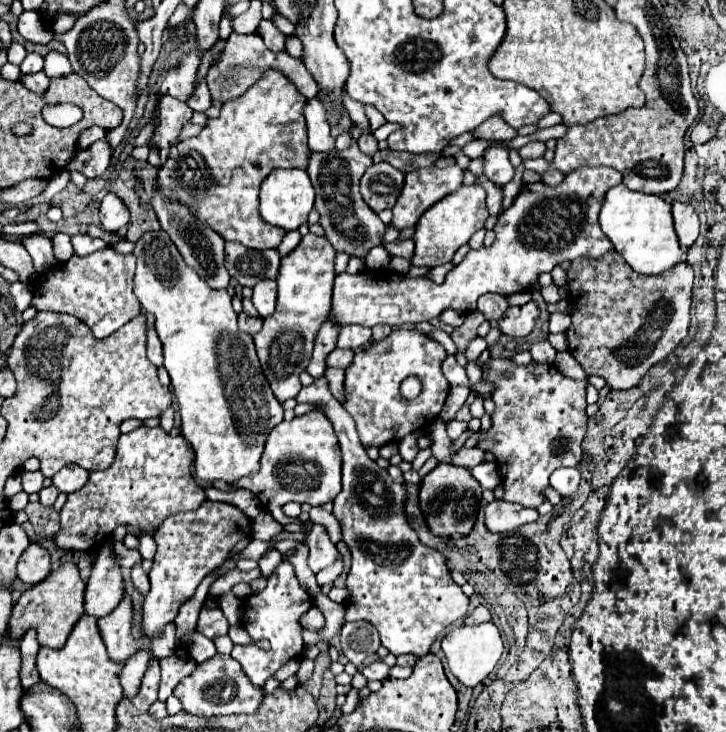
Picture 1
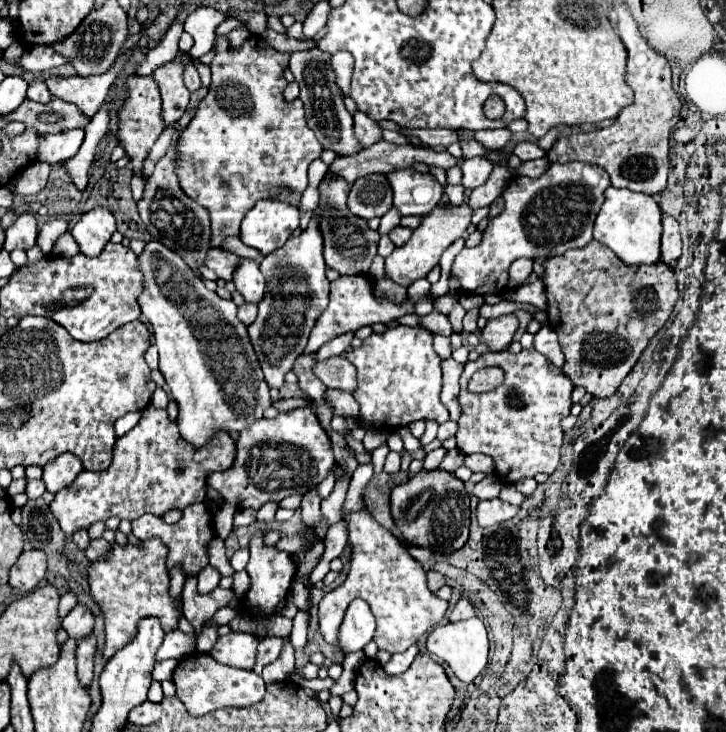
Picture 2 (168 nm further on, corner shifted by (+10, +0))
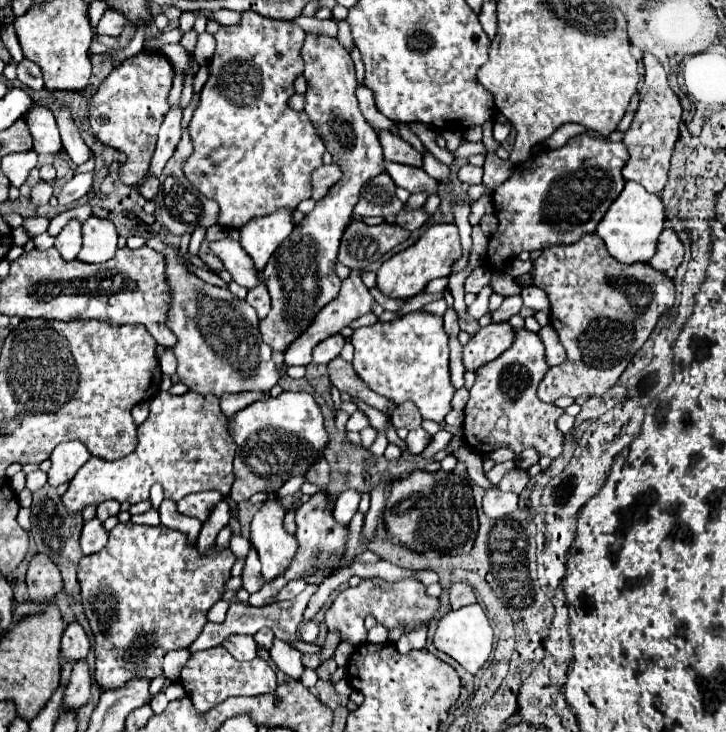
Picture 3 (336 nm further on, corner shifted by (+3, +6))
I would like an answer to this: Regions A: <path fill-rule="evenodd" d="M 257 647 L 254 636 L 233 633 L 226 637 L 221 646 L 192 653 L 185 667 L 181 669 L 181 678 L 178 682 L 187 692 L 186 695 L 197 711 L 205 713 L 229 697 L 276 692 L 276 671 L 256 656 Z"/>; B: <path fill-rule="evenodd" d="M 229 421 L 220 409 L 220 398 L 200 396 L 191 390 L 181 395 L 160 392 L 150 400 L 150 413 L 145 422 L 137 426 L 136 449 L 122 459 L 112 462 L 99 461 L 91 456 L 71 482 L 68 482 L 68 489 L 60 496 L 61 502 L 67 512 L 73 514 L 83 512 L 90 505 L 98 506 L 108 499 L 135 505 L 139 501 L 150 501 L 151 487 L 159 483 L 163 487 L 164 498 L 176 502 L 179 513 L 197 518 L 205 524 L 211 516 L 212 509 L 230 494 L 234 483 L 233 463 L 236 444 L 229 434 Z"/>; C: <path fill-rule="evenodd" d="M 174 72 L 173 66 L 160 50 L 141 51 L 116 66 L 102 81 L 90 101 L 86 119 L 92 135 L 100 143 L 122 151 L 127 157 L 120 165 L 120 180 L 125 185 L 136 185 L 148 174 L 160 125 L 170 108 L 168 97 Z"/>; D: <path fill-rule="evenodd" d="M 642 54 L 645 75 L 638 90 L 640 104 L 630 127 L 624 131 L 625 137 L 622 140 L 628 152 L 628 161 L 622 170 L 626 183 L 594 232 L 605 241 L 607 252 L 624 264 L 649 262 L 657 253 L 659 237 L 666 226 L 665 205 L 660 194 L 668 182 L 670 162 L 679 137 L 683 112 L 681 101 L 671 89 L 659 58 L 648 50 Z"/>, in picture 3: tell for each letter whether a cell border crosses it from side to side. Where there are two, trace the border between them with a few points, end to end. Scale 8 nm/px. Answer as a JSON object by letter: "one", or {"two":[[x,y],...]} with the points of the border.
{"A":{"two":[[221,646],[234,658],[241,661],[250,660],[256,656]]},"B":{"two":[[224,496],[216,489],[209,489],[186,494],[176,502]]},"C":"one","D":{"two":[[626,182],[628,180],[635,180],[649,192],[659,194]]}}

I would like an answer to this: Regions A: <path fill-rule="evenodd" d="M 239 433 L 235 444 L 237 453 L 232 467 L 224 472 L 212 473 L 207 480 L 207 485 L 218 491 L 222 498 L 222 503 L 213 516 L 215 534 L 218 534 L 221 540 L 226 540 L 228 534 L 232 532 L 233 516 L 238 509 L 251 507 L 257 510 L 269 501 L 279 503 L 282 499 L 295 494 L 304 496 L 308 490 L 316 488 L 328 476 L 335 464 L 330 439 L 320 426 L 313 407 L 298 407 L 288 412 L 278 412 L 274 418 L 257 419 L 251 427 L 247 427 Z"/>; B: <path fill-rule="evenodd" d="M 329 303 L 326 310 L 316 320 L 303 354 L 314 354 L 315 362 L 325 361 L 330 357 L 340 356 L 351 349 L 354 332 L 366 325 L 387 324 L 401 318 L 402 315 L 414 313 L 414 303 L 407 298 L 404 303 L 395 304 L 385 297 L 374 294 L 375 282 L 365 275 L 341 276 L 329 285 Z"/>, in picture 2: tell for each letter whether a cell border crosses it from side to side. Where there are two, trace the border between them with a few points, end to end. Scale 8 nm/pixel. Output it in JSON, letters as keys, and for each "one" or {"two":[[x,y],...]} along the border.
{"A":"one","B":{"two":[[353,332],[348,331],[337,334],[314,354]]}}

